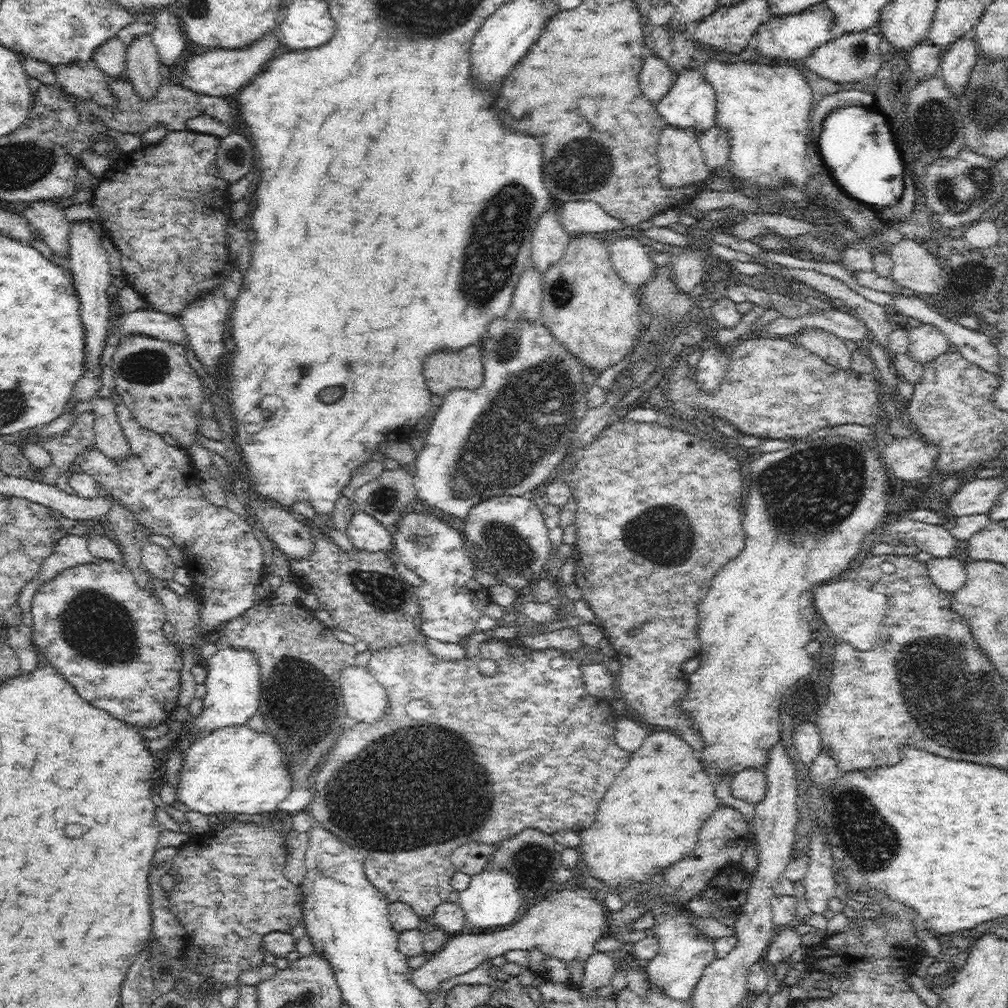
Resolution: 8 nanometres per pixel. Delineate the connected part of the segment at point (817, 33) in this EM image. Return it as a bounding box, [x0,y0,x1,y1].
[755,4,833,63]

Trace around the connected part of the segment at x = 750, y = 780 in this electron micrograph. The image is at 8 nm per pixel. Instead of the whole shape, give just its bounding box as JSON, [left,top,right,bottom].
[731,768,767,805]

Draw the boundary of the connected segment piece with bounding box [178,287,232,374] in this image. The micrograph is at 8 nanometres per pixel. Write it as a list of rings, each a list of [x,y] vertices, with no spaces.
[[[214,287],[212,292],[204,294],[200,300],[194,304],[188,305],[180,314],[179,321],[186,333],[189,347],[194,351],[197,358],[207,371],[212,374],[218,374],[223,368],[218,368],[220,358],[227,355],[224,349],[224,330],[229,325],[230,317],[228,313],[232,310],[231,301],[226,300],[222,287]]]

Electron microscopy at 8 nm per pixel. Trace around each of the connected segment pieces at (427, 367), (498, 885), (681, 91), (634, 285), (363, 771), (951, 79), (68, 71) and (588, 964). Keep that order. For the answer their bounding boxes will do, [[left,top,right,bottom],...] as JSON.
[[424,343,485,398],[458,866,522,929],[657,68,716,136],[608,238,658,291],[306,640,631,916],[940,35,979,95],[54,59,116,108],[579,952,618,997]]

